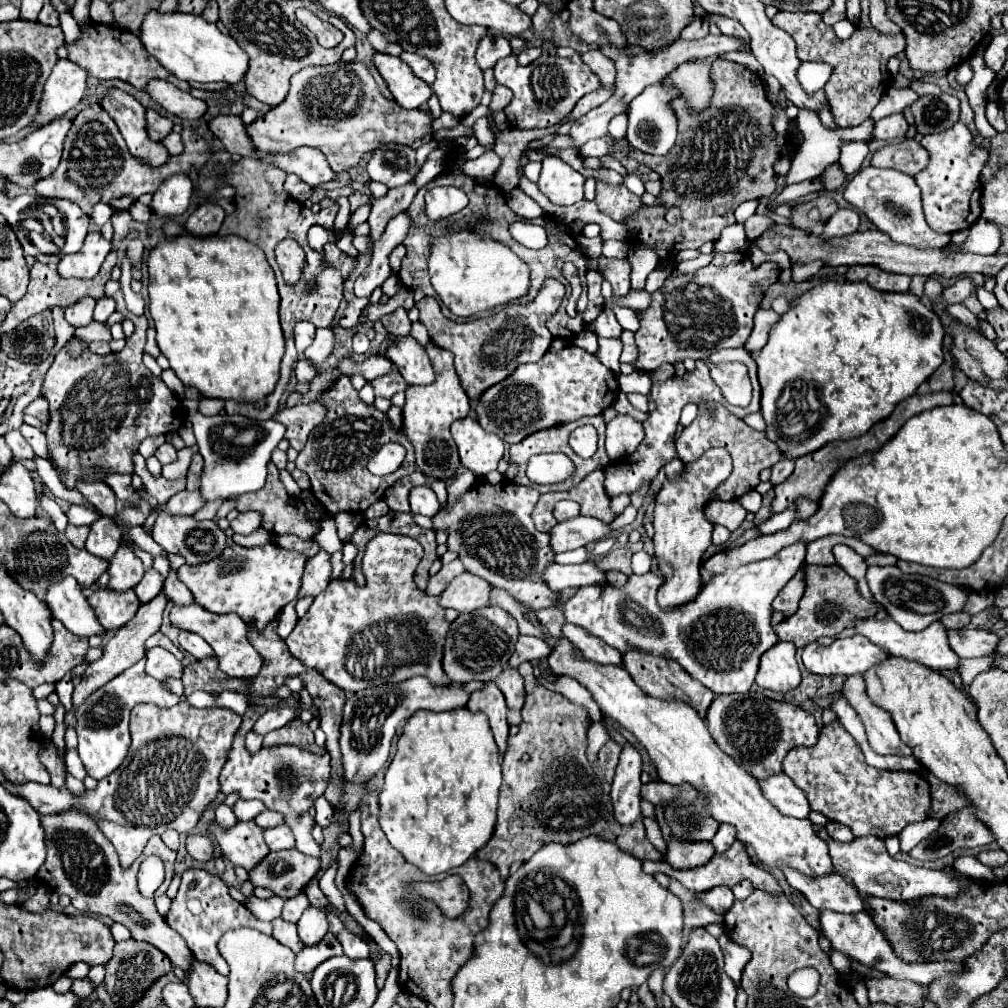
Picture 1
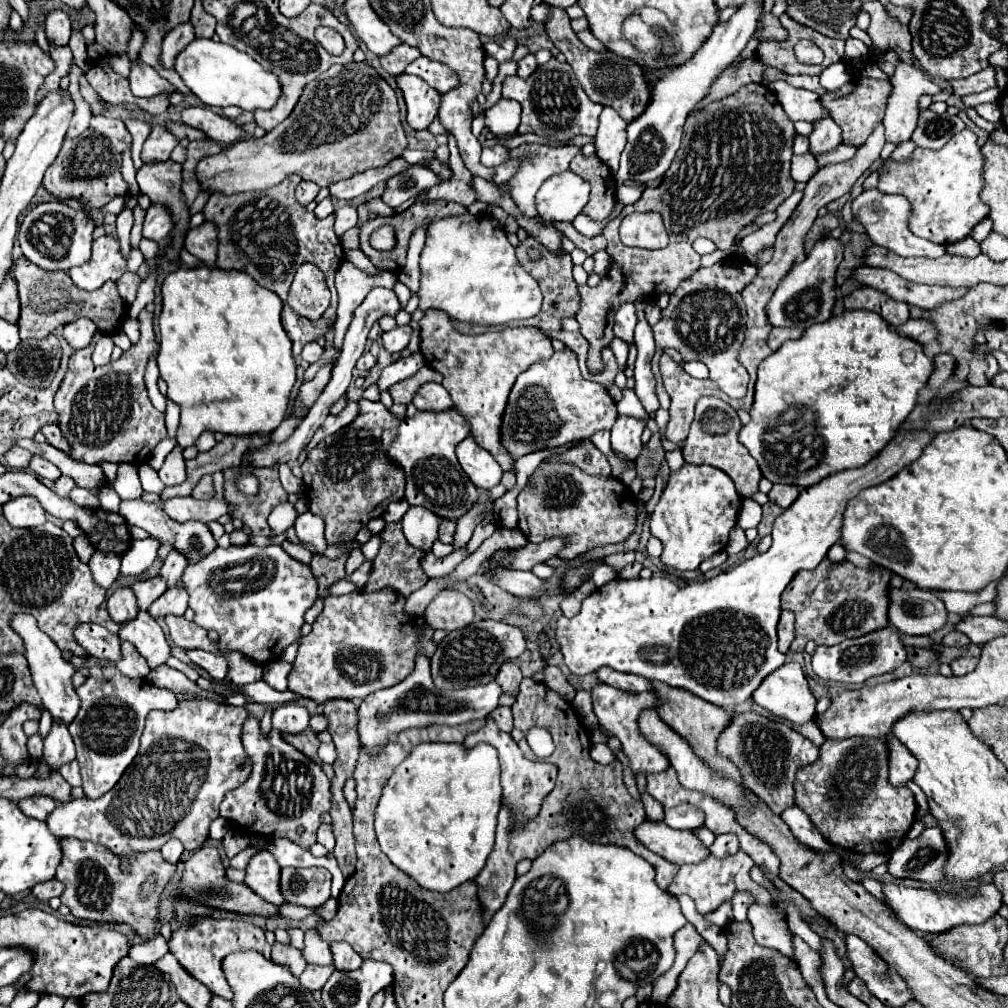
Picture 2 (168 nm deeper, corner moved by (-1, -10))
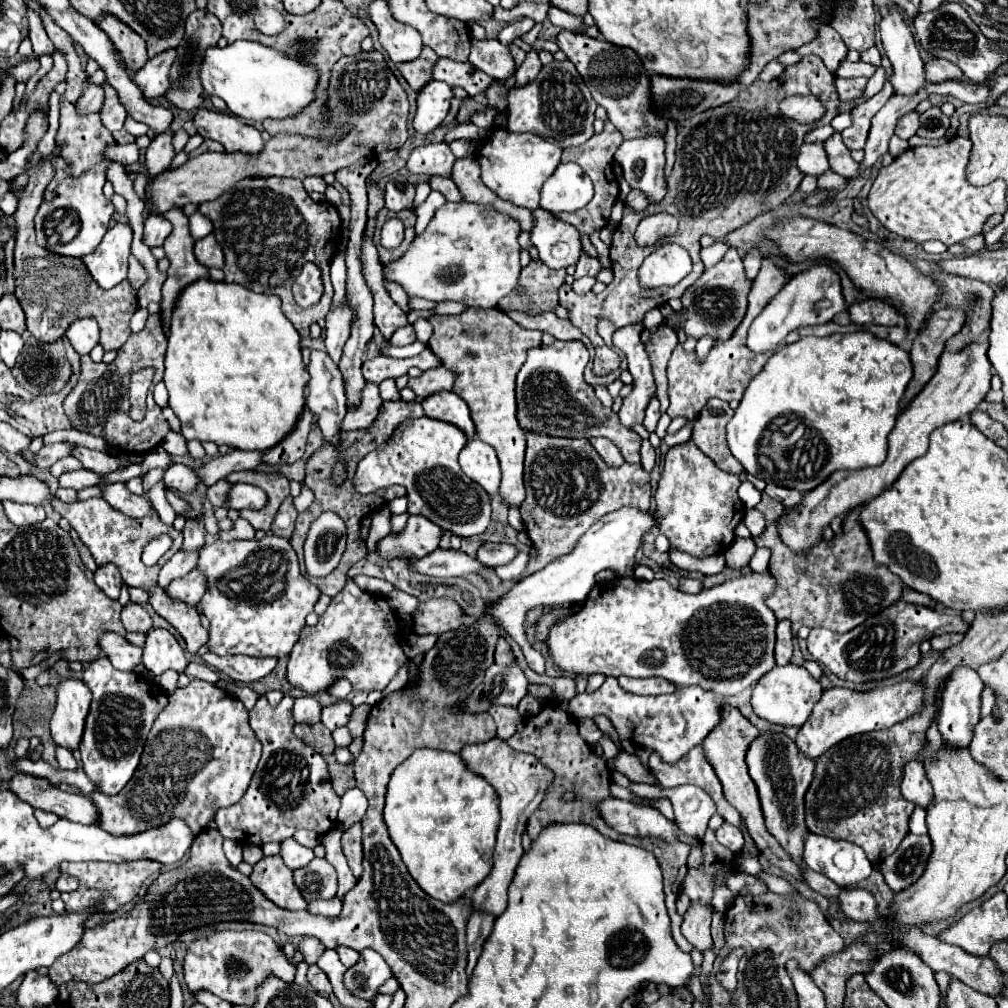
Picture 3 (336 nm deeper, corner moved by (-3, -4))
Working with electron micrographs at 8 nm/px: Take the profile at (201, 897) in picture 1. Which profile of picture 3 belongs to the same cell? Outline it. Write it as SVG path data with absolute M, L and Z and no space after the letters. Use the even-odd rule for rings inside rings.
M217 931L191 945L185 957L185 983L195 997L199 991L209 991L231 1005L249 1005L257 1001L257 987L267 977L277 977L293 983L295 967L281 953L277 943L261 931Z

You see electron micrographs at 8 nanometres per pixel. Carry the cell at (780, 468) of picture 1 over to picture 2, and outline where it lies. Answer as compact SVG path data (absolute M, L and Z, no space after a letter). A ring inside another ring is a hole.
M777 483L769 491L769 501L773 501L779 507L787 509L797 499L797 495L799 495L799 489L795 485L781 485L781 483Z

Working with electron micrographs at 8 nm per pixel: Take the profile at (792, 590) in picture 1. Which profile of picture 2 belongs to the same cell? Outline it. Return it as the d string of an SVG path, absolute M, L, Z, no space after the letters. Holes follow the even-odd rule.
M781 611L781 619L779 619L779 625L777 625L779 651L781 653L787 653L789 651L789 645L793 641L793 623L795 623L793 611Z

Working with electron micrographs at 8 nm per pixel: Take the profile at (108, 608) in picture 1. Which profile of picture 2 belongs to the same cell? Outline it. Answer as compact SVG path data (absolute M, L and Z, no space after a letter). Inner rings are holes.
M139 611L135 619L129 619L119 627L119 639L133 643L139 649L139 653L147 659L151 669L167 661L169 645L165 641L165 635L157 621L147 615L147 611Z

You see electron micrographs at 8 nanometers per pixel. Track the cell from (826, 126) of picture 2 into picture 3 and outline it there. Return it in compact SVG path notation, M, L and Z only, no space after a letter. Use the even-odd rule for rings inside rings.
M835 133L831 139L827 139L827 143L823 143L827 149L827 157L829 157L829 169L843 175L845 179L859 179L861 171L859 171L859 163L855 163L851 159L849 149L843 145L841 135Z

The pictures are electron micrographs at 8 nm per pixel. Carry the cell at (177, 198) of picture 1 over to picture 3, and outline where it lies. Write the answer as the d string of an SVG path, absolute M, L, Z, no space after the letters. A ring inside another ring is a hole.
M149 215L145 219L145 233L143 233L143 243L147 247L161 247L163 241L169 237L169 233L173 231L171 223L165 217L155 217Z

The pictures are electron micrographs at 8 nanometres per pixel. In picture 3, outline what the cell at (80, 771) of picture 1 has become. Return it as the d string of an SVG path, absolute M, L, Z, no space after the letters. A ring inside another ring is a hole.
M57 747L55 757L57 757L57 763L59 763L59 769L75 769L75 767L77 767L75 757L73 757L73 755L71 755L67 749Z

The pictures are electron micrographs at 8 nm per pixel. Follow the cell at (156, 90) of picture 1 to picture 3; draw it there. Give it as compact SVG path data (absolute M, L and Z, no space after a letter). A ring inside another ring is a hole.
M201 107L193 123L203 139L213 139L221 143L227 153L257 155L265 147L261 133L255 127L247 125L243 119L237 119L233 115L207 111Z

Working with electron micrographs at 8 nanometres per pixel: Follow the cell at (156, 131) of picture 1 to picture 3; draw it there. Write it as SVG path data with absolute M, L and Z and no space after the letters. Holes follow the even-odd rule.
M161 133L151 141L151 145L145 153L145 167L151 177L155 177L171 167L171 161L175 157L171 137L173 137L171 133Z

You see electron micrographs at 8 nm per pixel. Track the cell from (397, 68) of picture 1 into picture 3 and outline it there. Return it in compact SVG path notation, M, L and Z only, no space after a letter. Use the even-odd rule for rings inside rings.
M431 81L423 93L417 95L417 113L413 119L413 127L417 133L435 131L443 119L447 117L449 105L453 99L453 91L447 83Z

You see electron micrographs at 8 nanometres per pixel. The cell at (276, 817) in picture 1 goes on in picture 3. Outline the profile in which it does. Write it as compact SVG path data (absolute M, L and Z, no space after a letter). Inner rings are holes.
M245 845L245 849L243 849L243 859L245 859L245 863L255 865L255 863L259 863L259 861L261 861L261 857L263 857L263 851L261 851L259 847Z

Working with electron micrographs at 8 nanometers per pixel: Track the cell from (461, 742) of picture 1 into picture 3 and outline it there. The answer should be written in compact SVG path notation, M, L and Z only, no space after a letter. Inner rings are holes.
M417 749L395 769L387 787L385 823L411 877L429 897L455 903L489 875L499 825L497 799L491 785L475 777L455 753Z

